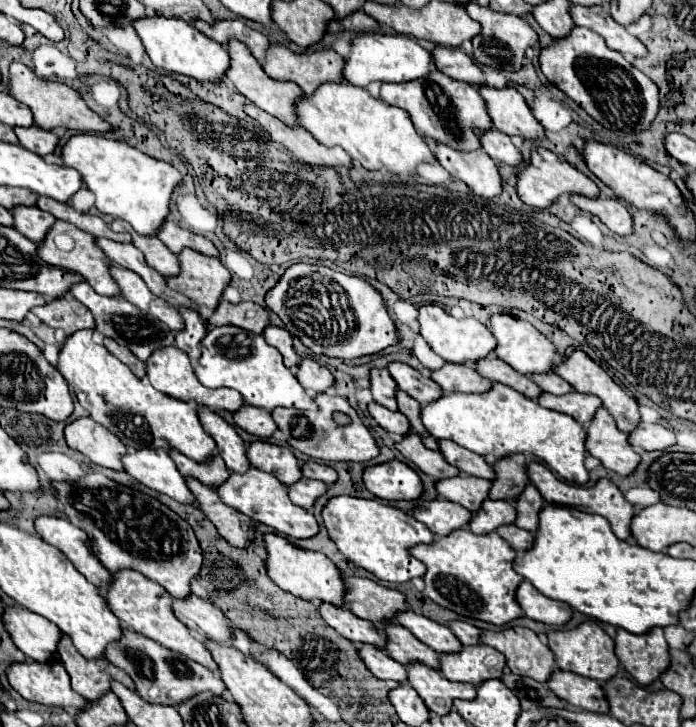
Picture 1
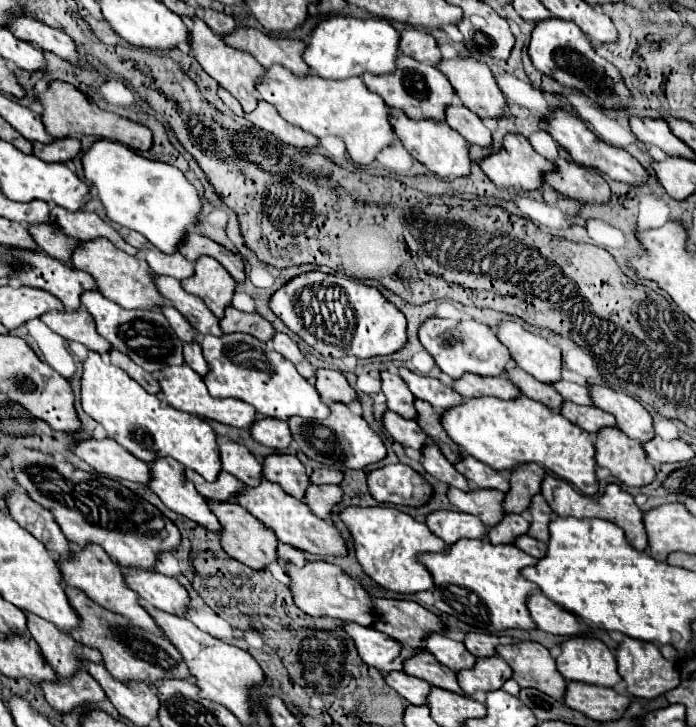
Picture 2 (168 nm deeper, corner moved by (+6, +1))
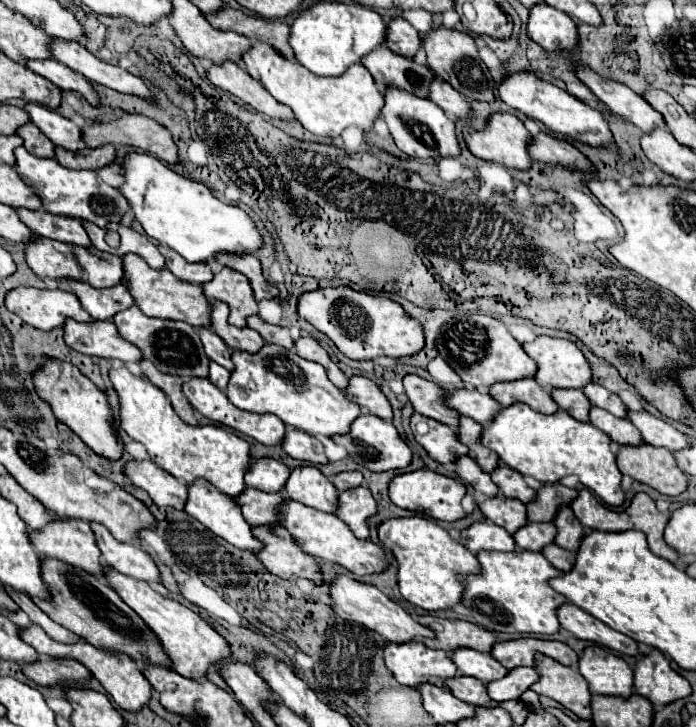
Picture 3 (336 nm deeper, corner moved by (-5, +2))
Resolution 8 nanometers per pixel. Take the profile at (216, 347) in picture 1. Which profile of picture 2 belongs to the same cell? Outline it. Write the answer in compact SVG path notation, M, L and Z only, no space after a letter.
M250 334L204 336L202 356L208 362L204 382L214 398L238 398L252 404L258 414L280 420L288 420L290 416L320 420L330 414L330 408L322 402L316 388L296 372L294 364Z

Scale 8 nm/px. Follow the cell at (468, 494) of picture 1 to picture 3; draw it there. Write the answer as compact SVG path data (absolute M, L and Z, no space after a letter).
M497 495L485 499L483 503L479 503L479 507L489 521L507 529L511 535L515 535L519 527L527 525L527 507L517 499L507 499L503 495Z

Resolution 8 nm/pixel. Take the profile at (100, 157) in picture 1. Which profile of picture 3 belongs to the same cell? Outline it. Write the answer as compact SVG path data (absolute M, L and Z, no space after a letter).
M129 153L123 167L125 185L119 191L127 197L137 221L151 239L175 249L185 261L209 263L219 253L253 255L263 247L261 233L243 209L221 203L205 185L177 175L157 157L147 153Z

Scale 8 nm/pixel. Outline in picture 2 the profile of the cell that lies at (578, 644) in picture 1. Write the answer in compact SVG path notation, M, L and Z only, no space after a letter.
M572 636L560 644L562 654L556 666L566 680L612 688L622 678L616 670L616 658L610 648L592 636Z

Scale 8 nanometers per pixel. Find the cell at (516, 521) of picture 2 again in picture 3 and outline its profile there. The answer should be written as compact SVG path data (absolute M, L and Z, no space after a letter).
M527 523L513 535L519 549L525 551L541 551L547 543L555 539L555 525L553 523Z

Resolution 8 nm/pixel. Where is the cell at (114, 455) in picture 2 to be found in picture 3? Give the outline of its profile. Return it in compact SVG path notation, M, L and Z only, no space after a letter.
M133 461L125 467L125 475L149 493L157 507L173 507L183 511L187 503L187 485L159 469L153 461Z

